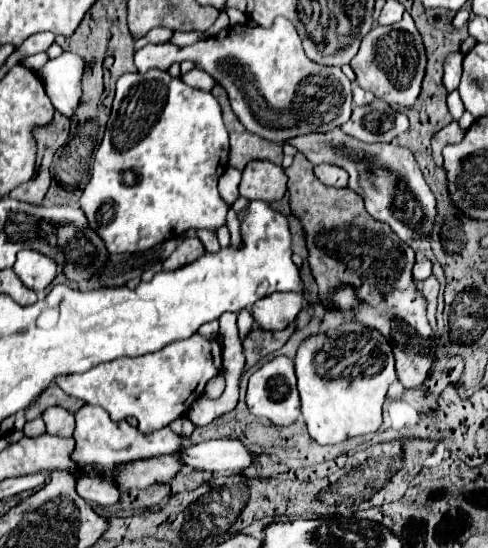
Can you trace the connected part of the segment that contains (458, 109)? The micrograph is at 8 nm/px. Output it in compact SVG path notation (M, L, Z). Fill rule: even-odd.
M454 90L454 92L448 94L448 108L450 108L450 114L452 114L454 120L458 120L464 114L466 108L464 108L464 102L462 102L458 90Z

